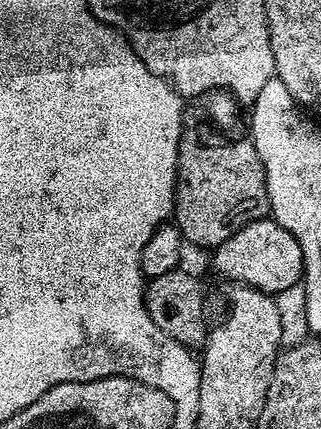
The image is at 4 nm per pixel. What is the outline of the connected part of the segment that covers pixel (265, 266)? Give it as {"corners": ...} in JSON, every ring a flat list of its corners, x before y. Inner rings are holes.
{"corners":[[271,217,256,219,246,223,234,231,227,241,223,241,212,252,213,267,225,279,230,279,230,284,254,287,257,291,263,291,267,295,276,296,277,291,289,291,293,286,300,284,303,279,303,268,305,266,305,252,299,249,299,241,287,229,283,229]]}

